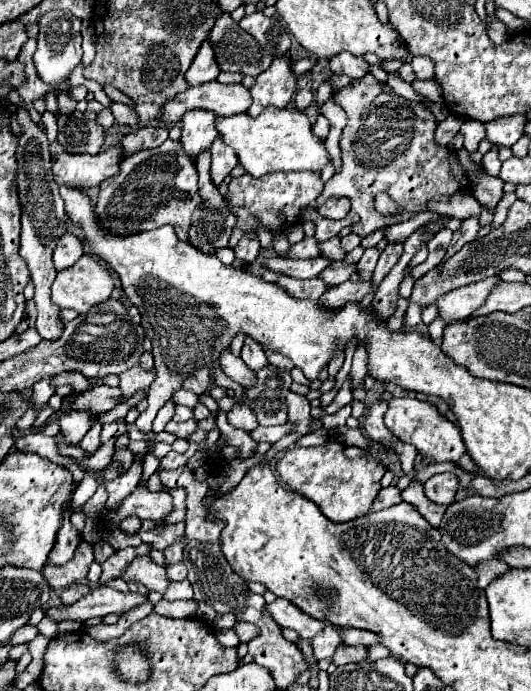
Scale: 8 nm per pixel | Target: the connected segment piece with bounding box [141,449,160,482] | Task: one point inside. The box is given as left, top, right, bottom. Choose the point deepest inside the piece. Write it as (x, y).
(150, 464)

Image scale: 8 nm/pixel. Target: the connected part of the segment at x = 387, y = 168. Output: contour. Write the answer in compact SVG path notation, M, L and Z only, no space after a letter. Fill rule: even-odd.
M372 73L356 83L342 87L332 93L336 105L340 105L348 115L348 125L342 131L342 171L336 173L326 185L322 195L304 209L302 221L312 219L316 223L316 239L328 241L336 237L346 225L352 223L354 217L360 217L358 225L354 225L354 233L360 237L376 231L376 227L388 227L400 221L408 221L416 213L426 209L426 201L434 195L452 195L462 187L470 185L468 175L462 171L458 157L434 143L434 131L438 121L422 103L412 103L392 91L388 83L380 83ZM376 193L394 193L394 203L402 207L396 215L380 215L374 207ZM346 197L352 201L350 213L346 219L326 219L316 211L318 207L332 199Z

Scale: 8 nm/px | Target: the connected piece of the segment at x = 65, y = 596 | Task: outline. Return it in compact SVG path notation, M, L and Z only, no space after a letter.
M74 583L74 585L70 585L70 587L64 589L64 593L62 593L62 601L64 601L66 605L70 605L70 603L76 603L78 599L82 599L82 597L88 595L88 593L90 593L90 587L88 587L88 585Z

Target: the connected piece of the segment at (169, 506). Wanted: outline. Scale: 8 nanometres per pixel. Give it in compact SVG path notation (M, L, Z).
M136 489L130 497L126 497L116 513L108 513L104 521L108 525L118 525L124 517L136 515L140 519L152 519L152 521L162 521L174 511L173 499L168 490L146 491L146 489Z

